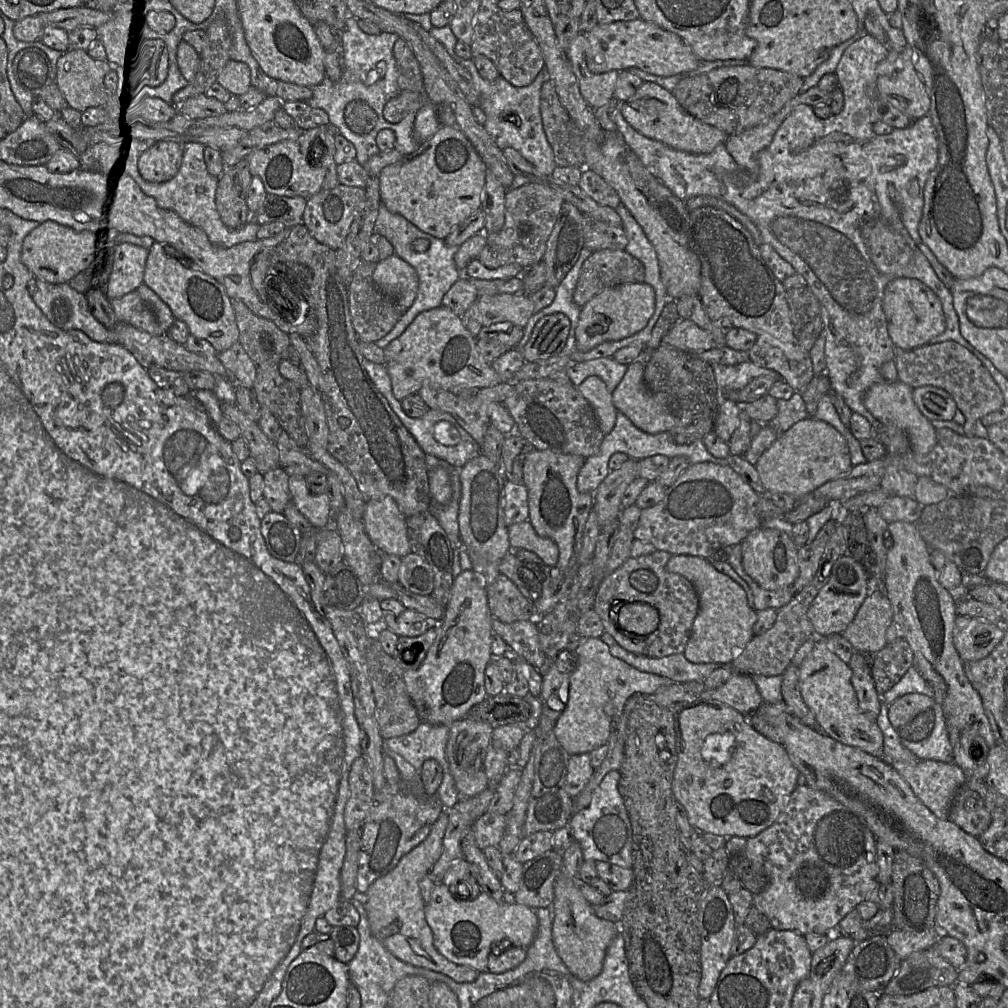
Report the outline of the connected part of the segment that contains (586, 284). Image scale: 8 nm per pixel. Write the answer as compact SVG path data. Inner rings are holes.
M592 251L581 267L573 301L583 307L605 289L620 284L643 283L644 278L643 263L626 251Z

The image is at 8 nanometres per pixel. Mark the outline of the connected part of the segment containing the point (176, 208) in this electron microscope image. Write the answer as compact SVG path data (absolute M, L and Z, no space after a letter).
M146 141L135 148L124 149L123 159L117 170L128 180L137 185L145 195L154 198L160 208L171 210L186 223L202 229L206 233L209 241L215 246L230 248L234 245L257 239L257 231L260 225L254 220L253 214L252 220L239 229L229 229L222 222L216 208L218 178L212 176L207 170L204 159L205 146L203 144L195 141L184 144L181 167L171 180L160 184L144 180L139 173L137 161L154 143L154 141Z

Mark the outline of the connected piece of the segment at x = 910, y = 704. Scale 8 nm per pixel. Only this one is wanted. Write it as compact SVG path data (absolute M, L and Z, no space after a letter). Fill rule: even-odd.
M919 693L906 694L889 705L888 718L898 730L912 721L921 712L932 708L934 699Z

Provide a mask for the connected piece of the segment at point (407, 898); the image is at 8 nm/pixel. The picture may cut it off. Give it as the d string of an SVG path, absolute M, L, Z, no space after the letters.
M443 809L427 837L403 855L391 871L368 887L364 909L372 935L396 958L404 963L440 972L455 982L471 982L479 973L476 969L451 962L435 948L420 893L420 881L428 875L441 854L448 820L448 810Z

